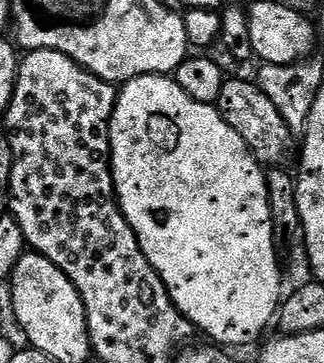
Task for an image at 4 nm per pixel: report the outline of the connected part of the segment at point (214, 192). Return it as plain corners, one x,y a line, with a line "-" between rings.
138,76
135,80
127,80
121,85
114,116
110,119
110,166
114,170
114,195
124,218
130,224
130,229
136,234
140,250
164,282
180,314
188,318
188,322
193,324
199,333
206,335
203,337
209,338
218,346
250,344
270,323
275,323
278,309
284,299
284,291
282,292
282,272
278,269
279,249
274,243
268,206
266,172
263,165
251,154
244,138
240,138
240,134
236,134
236,130
232,130
232,126
224,122
214,104
196,102
188,94
184,94
177,80
170,76

